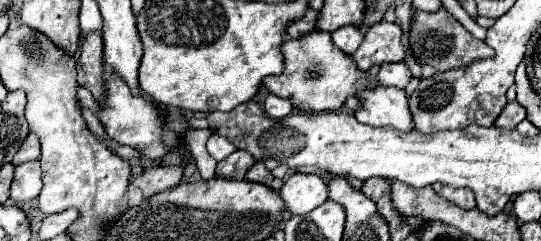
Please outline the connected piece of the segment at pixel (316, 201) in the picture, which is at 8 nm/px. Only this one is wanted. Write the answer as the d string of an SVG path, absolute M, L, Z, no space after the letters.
M295 172L279 190L291 214L307 214L327 200L327 182L317 174Z

